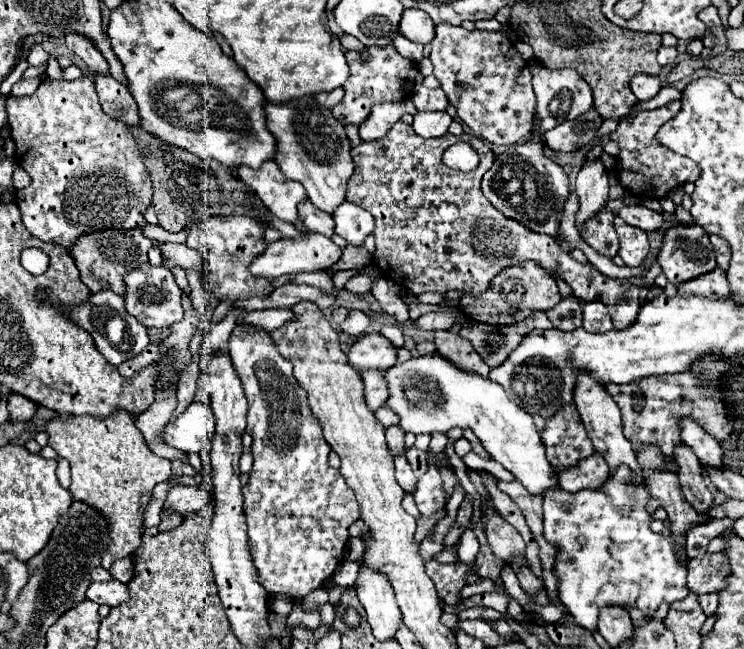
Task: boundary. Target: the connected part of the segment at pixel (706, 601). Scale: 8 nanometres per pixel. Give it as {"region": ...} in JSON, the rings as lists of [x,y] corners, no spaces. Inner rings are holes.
{"region":[[[717,594],[715,596],[699,596],[699,604],[701,604],[705,616],[711,616],[711,614],[715,614],[715,610],[719,606],[719,596]]]}

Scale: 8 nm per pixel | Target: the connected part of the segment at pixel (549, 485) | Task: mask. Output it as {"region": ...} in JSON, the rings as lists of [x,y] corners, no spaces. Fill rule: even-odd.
{"region":[[[439,354],[411,358],[405,364],[389,368],[385,376],[391,388],[387,408],[399,414],[399,426],[405,432],[447,434],[455,426],[461,430],[471,428],[491,458],[509,470],[533,496],[543,496],[547,490],[559,488],[557,470],[545,456],[545,444],[533,416],[515,404],[499,384],[489,378],[475,376],[473,372],[463,372]]]}

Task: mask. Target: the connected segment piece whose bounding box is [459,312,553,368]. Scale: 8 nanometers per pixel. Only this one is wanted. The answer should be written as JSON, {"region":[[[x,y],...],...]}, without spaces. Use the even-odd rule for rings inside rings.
{"region":[[[533,312],[523,324],[511,324],[503,328],[495,328],[489,324],[475,324],[473,320],[467,320],[461,326],[461,336],[471,342],[475,352],[485,360],[489,368],[495,368],[503,364],[503,360],[513,352],[523,336],[527,336],[533,330],[547,330],[553,328],[545,312]]]}

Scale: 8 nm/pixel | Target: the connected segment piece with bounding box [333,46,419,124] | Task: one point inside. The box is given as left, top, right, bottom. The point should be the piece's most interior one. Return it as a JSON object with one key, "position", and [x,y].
{"position":[387,77]}

